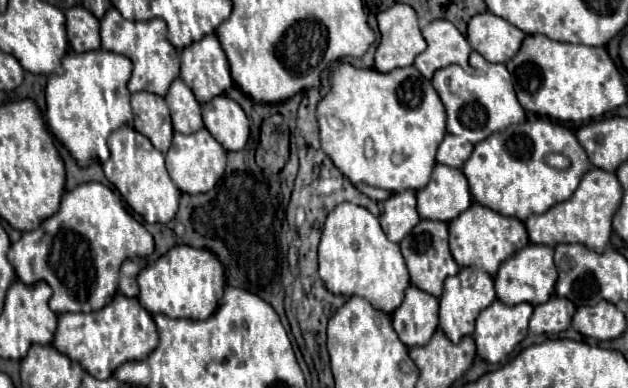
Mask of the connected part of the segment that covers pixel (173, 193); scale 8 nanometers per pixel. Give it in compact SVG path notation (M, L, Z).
M125 124L111 132L109 150L111 156L103 164L103 170L107 180L121 192L125 202L151 224L169 222L177 214L181 190L169 178L169 172L165 168L165 156L159 150L155 150L143 134L133 130L131 124Z

